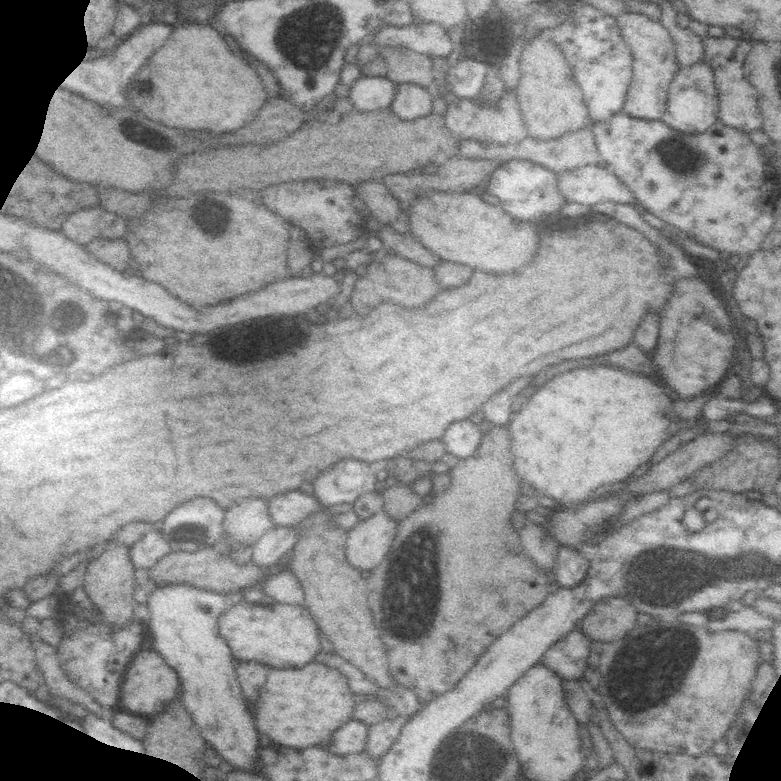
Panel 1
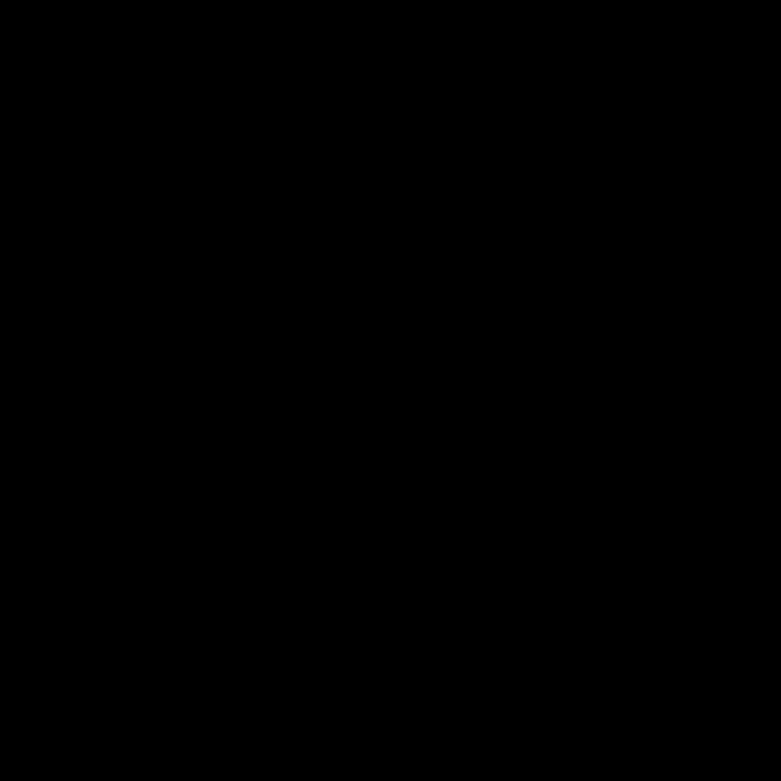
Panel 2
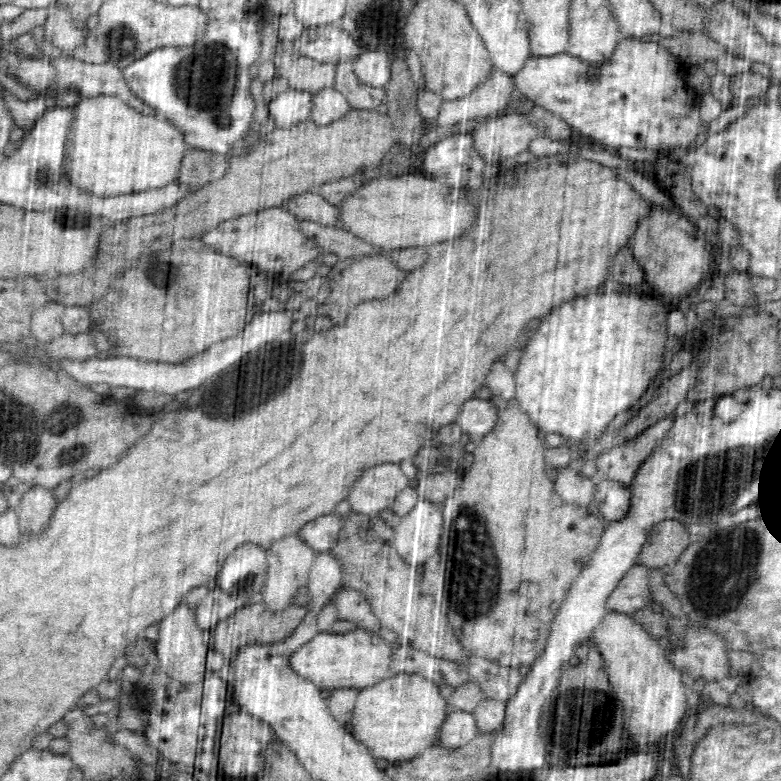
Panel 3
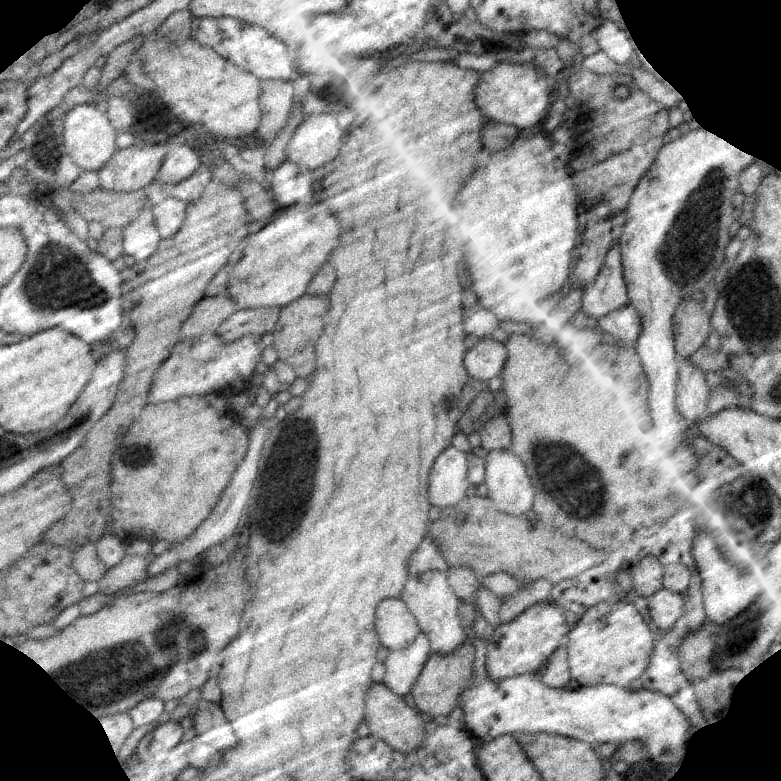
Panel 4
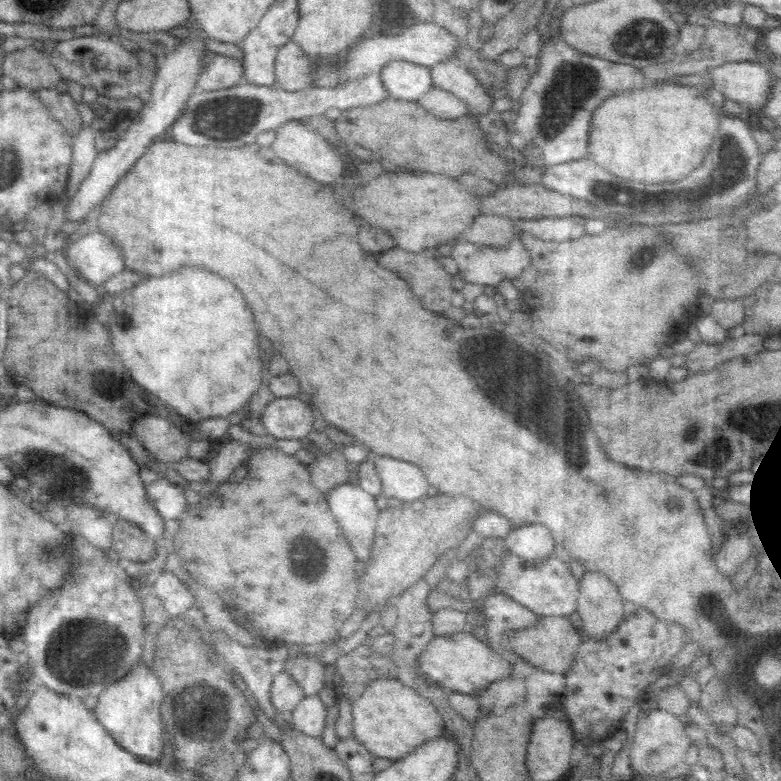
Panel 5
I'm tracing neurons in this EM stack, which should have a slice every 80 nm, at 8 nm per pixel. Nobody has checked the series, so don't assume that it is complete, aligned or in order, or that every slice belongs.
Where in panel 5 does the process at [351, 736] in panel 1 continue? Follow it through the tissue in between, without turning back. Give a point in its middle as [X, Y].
[308, 717]

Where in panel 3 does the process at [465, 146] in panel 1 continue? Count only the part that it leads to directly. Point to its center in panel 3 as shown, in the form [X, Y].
[494, 93]

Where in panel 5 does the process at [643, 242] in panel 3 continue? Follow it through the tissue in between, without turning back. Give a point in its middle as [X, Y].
[92, 257]

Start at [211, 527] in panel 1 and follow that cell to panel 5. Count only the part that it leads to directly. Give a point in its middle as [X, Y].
[534, 543]

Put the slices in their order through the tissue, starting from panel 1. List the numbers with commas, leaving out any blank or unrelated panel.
1, 3, 4, 5

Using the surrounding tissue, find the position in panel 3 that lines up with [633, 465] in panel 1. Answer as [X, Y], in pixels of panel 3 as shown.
[644, 389]

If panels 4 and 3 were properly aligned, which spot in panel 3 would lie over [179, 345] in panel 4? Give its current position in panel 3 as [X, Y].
[258, 210]

